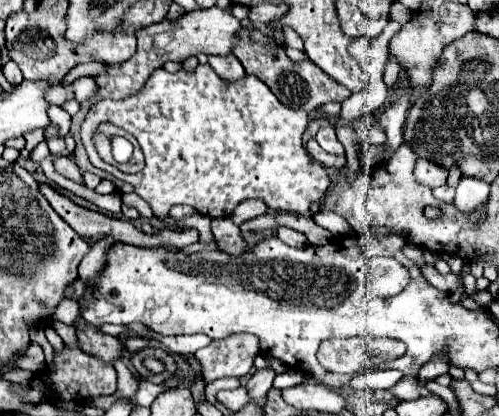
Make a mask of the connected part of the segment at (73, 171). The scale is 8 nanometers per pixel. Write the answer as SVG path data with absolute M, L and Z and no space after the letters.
M55 158L55 170L57 170L59 174L63 174L65 178L69 178L69 180L73 180L73 182L77 182L77 184L83 186L81 170L75 166L73 160L69 160L69 158Z

